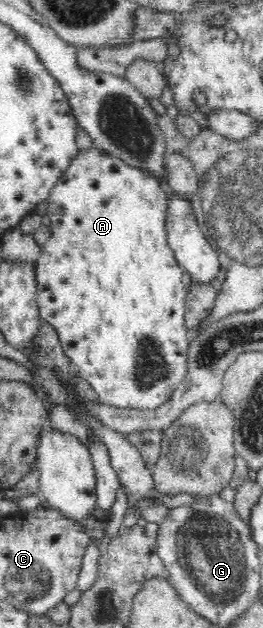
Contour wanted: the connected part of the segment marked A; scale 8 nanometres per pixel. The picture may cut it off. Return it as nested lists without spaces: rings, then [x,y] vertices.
[[[92,145],[91,148],[79,150],[69,166],[61,172],[59,181],[51,188],[47,198],[49,207],[47,216],[51,221],[50,238],[40,248],[40,256],[34,262],[35,303],[39,318],[55,329],[64,356],[71,362],[77,376],[83,378],[96,391],[102,402],[119,408],[153,409],[167,402],[171,393],[183,380],[187,372],[187,356],[189,351],[190,334],[185,328],[185,302],[188,289],[183,284],[184,271],[178,266],[177,259],[167,241],[167,212],[169,212],[169,190],[161,176],[152,174],[150,170],[135,168],[125,164],[123,160],[107,154],[101,148]]]

